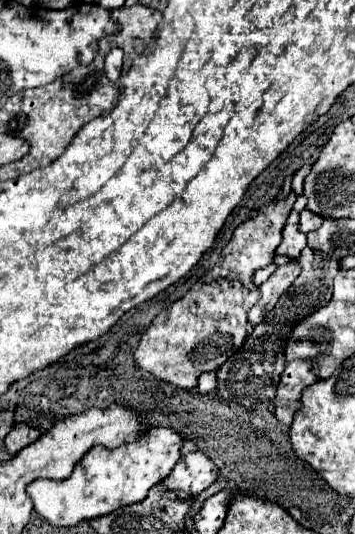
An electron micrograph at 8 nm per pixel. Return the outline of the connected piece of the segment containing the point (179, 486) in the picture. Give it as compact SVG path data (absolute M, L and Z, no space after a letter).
M183 439L181 461L165 479L165 489L173 489L179 499L187 499L207 489L217 479L217 475L217 465L213 465L213 461L209 461L209 457L205 457L205 453L193 445L193 441Z

